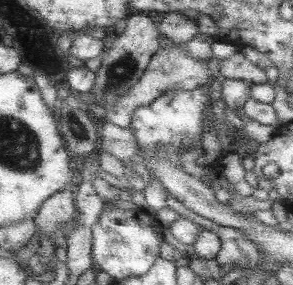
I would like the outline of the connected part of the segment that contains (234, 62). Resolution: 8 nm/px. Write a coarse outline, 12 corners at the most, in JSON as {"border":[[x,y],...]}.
{"border":[[240,50],[220,60],[220,82],[250,80],[270,84],[258,64]]}

